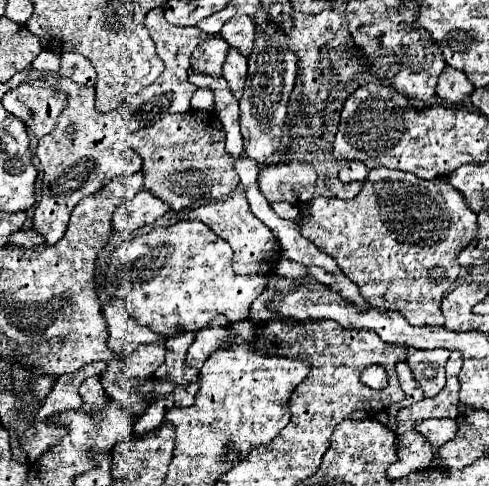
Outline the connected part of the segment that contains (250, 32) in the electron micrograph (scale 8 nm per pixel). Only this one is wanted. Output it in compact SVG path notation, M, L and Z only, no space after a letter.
M241 15L241 17L235 17L231 21L227 21L221 29L221 37L235 49L239 49L241 55L249 57L251 49L253 49L253 43L255 43L255 25L251 21L251 17L247 15Z

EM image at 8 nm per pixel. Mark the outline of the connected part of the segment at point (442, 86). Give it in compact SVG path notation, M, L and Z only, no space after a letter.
M445 67L443 75L439 75L437 97L449 103L461 103L465 97L473 93L473 83L467 79L463 71L455 71L453 67Z

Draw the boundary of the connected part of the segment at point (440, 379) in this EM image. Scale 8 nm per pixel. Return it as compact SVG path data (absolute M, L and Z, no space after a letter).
M409 349L407 363L421 385L425 397L435 397L445 387L445 363L449 359L449 350L433 349L433 351L421 351L421 349Z

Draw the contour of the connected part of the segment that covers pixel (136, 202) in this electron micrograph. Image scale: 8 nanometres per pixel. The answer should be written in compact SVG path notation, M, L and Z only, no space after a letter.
M139 191L133 199L125 201L113 215L113 231L137 231L145 225L153 225L171 207L165 201L151 195L149 191Z

